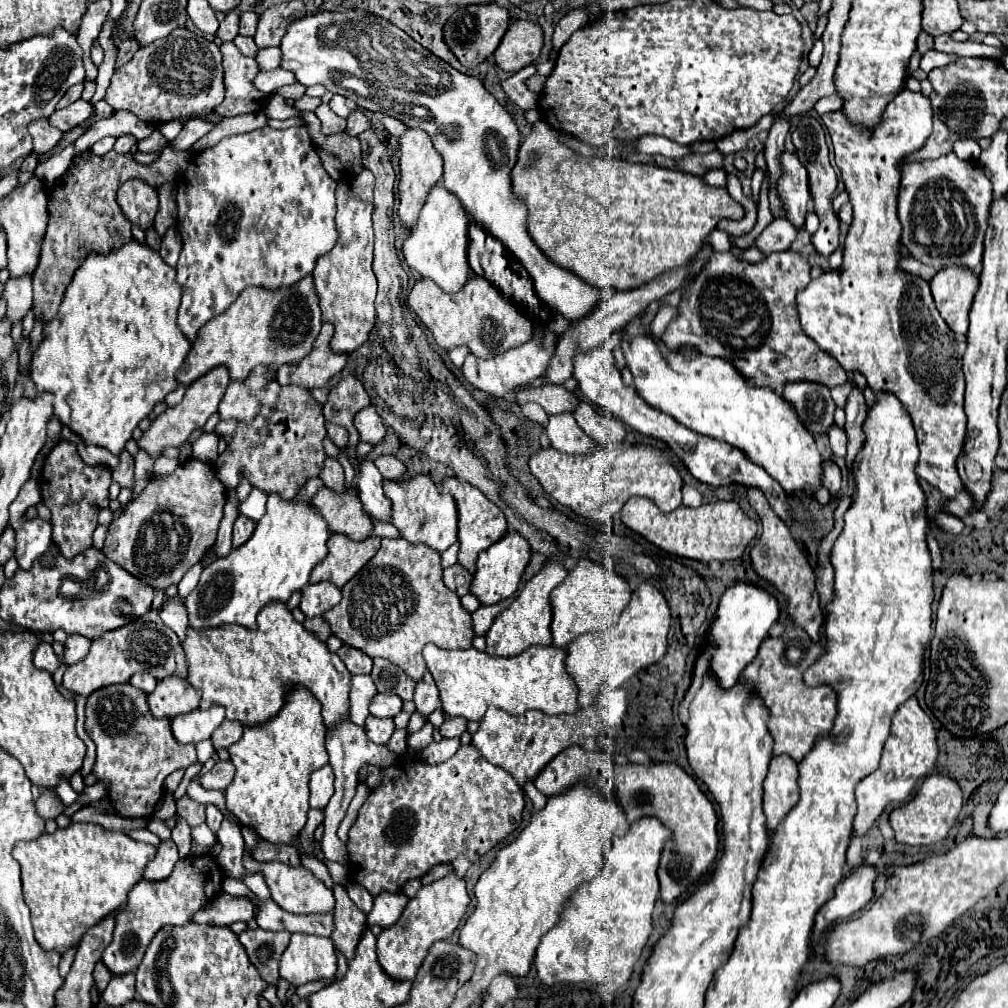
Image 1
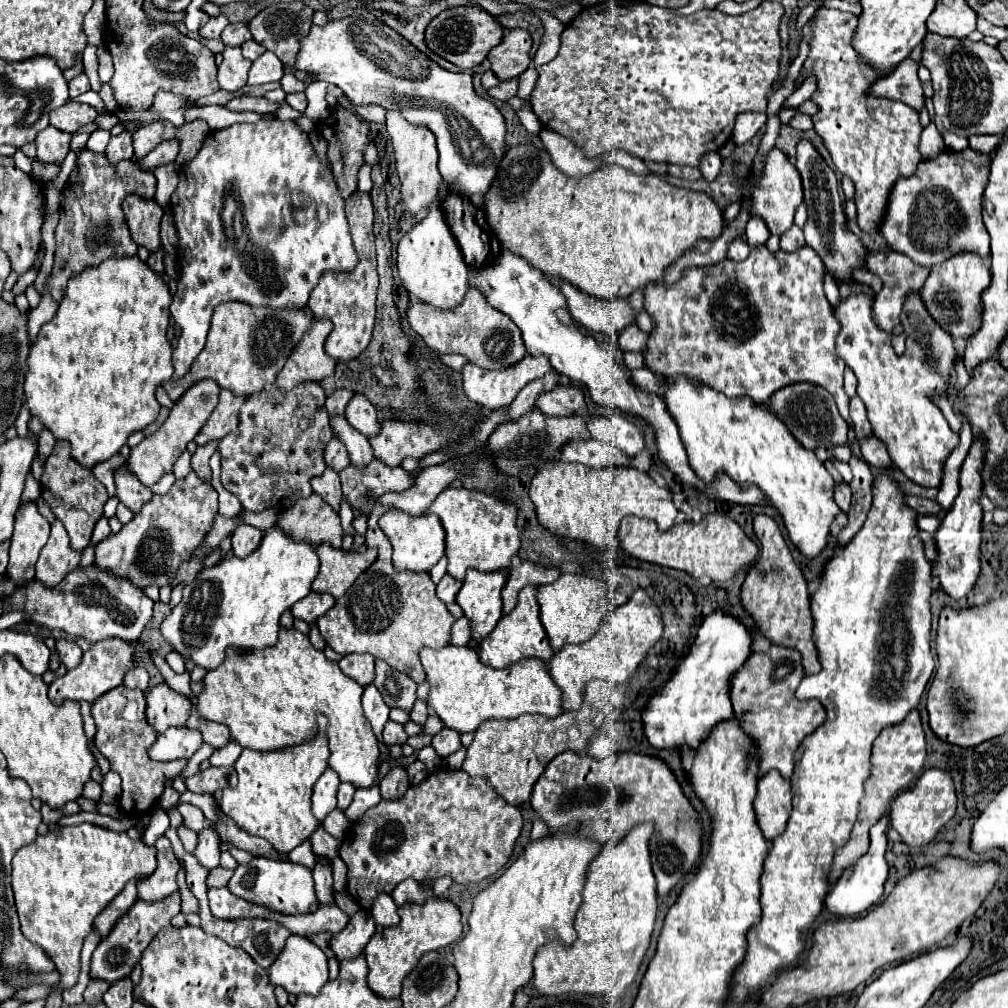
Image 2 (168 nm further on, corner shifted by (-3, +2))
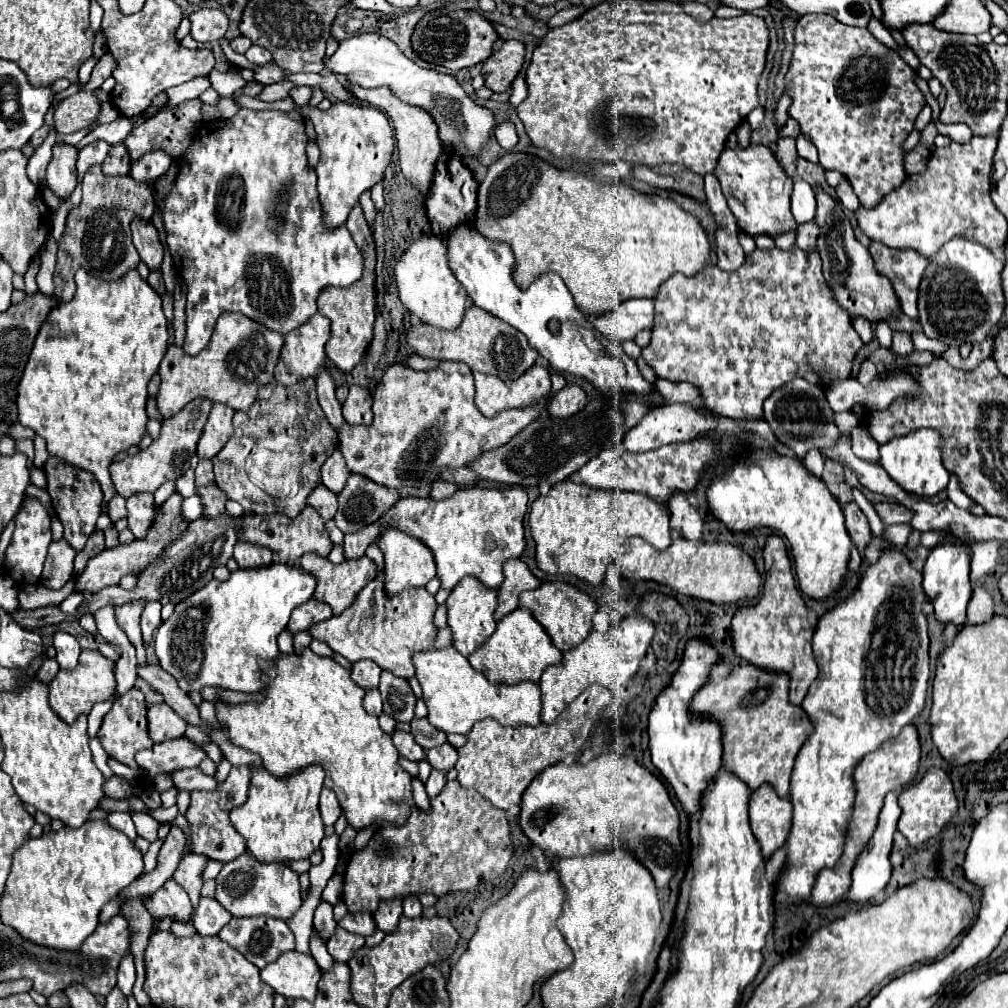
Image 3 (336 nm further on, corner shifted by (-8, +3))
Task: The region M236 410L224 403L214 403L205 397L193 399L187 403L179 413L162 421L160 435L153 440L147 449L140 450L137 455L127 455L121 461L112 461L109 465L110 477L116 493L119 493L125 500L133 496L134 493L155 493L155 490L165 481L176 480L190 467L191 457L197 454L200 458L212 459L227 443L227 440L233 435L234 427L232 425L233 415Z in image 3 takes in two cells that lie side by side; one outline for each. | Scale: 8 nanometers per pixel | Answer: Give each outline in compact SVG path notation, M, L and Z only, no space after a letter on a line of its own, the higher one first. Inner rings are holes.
M199 397L187 403L179 413L162 421L160 435L153 440L147 449L140 450L137 455L127 455L121 461L112 461L109 465L110 477L116 493L125 500L134 493L155 493L165 481L176 480L190 467L191 457L196 454L197 442L209 418L214 402Z
M214 403L203 433L197 442L196 454L200 458L212 459L233 435L233 415L236 410L224 403Z

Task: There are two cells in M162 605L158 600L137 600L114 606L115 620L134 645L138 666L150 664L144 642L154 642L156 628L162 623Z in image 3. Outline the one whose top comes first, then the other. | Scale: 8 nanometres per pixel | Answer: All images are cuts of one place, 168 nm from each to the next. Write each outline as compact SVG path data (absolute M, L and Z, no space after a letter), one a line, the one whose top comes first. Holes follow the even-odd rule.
M145 600L130 601L123 605L114 606L115 620L120 629L125 632L129 641L134 645L138 666L146 667L150 662L147 660L144 638L142 637L140 619L146 607Z
M158 600L146 602L146 607L140 619L140 627L144 642L154 642L156 628L162 623L161 610L162 605Z

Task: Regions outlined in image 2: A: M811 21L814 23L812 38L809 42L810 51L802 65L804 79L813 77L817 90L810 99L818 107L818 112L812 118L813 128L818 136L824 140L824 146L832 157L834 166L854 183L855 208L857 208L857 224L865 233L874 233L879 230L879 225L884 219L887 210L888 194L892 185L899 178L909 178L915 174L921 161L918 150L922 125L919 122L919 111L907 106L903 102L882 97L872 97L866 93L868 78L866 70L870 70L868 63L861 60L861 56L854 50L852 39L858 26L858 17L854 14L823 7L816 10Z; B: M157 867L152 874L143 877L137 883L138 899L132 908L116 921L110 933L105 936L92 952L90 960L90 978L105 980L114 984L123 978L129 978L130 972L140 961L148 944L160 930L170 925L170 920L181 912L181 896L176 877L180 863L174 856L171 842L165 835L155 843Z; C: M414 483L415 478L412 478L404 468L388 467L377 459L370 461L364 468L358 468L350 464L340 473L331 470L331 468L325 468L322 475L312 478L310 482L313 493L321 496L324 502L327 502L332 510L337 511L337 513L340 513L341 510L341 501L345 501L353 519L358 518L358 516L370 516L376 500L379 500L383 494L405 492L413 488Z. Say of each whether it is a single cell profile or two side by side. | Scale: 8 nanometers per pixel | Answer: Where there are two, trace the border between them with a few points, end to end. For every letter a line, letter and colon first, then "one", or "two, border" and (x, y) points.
A: one
B: two, border (178, 892), (171, 893), (158, 901), (138, 899)
C: two, border (339, 473), (341, 487), (342, 500)

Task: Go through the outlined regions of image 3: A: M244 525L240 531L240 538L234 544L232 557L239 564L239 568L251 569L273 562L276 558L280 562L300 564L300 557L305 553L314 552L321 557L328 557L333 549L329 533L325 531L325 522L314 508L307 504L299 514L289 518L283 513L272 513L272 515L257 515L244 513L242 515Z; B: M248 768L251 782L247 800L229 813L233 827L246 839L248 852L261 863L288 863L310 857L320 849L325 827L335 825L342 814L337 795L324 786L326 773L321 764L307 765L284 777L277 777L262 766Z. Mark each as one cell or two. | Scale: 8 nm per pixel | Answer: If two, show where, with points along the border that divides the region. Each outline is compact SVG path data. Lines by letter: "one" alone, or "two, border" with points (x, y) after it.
A: two, border (239, 539), (262, 544), (276, 557)
B: two, border (324, 786), (319, 793), (318, 811), (325, 826)

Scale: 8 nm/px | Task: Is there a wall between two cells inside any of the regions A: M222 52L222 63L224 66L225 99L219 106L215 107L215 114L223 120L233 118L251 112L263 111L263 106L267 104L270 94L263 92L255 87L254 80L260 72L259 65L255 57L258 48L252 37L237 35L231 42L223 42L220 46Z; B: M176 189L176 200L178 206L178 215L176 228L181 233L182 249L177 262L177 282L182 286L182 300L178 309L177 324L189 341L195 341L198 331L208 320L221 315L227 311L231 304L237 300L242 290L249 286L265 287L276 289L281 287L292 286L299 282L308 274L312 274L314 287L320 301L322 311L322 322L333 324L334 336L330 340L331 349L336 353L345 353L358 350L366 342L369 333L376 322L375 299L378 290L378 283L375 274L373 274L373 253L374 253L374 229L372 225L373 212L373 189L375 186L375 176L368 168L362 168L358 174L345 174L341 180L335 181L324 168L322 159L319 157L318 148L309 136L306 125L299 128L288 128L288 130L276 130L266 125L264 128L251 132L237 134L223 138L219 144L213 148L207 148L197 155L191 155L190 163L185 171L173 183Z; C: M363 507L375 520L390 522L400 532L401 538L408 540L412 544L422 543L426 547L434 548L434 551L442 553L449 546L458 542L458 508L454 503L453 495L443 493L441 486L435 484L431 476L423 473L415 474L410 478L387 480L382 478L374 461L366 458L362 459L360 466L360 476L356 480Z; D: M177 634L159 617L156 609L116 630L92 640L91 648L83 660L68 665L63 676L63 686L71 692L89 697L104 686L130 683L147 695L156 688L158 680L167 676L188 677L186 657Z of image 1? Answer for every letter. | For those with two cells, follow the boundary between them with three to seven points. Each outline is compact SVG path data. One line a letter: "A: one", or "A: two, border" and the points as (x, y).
A: two, border (233, 41), (232, 43), (244, 55), (253, 57)
B: two, border (336, 181), (336, 210), (334, 216), (337, 232), (336, 241), (316, 261), (312, 273)
C: two, border (384, 479), (381, 484), (384, 495), (391, 504), (389, 512), (390, 521)
D: two, border (157, 680), (150, 673), (137, 672), (129, 682)

